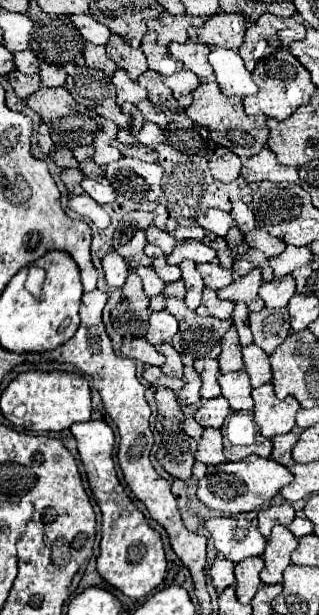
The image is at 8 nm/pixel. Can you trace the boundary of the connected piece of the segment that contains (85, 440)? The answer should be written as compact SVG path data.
M86 421L74 423L70 427L76 443L80 461L84 465L92 497L102 511L102 539L100 539L100 555L96 559L96 569L100 577L122 591L126 597L142 599L150 595L166 575L166 559L160 535L148 525L146 517L136 509L132 499L126 495L120 485L114 469L114 433L106 421Z

